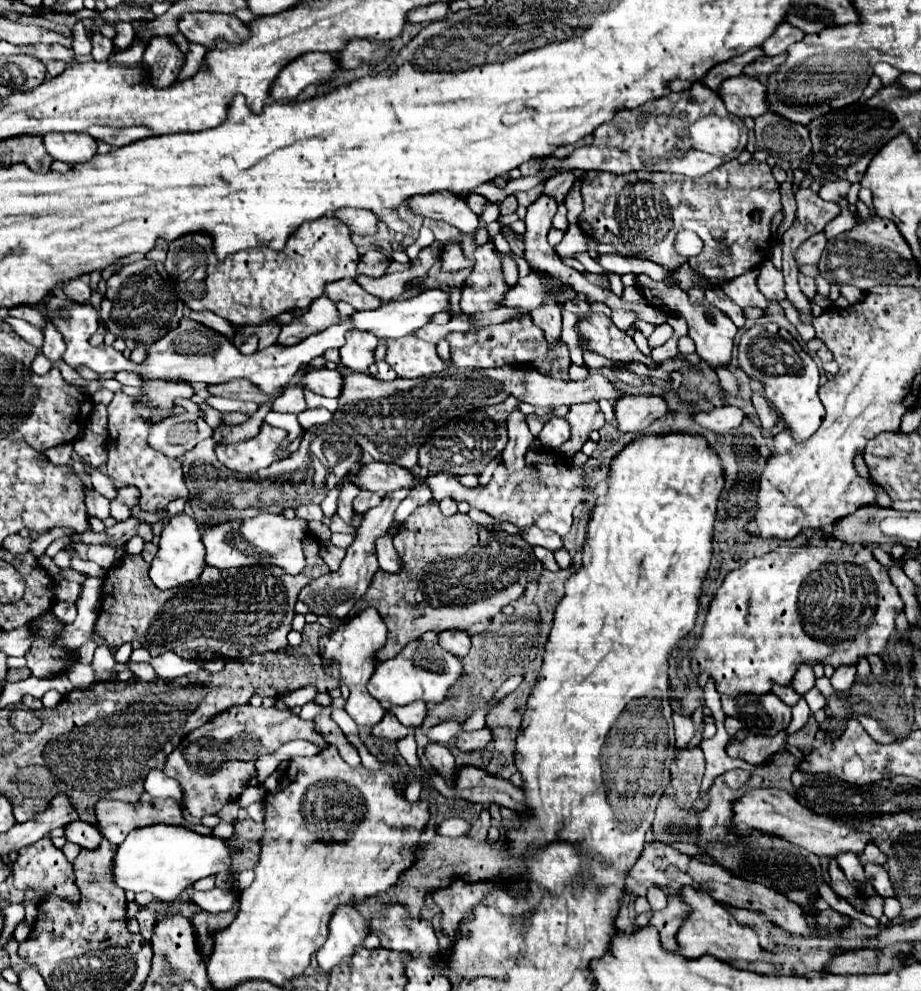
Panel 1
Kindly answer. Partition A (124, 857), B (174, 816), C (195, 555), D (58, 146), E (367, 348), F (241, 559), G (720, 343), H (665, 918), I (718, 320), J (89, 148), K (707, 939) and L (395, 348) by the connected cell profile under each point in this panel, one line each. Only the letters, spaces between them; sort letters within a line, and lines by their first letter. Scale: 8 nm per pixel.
A
B
C
D J
E
F
G I
H
K
L

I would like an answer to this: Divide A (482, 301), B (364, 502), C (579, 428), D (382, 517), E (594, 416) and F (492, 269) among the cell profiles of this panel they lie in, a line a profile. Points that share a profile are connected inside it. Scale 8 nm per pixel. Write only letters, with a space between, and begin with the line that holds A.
A F
B
C E
D

